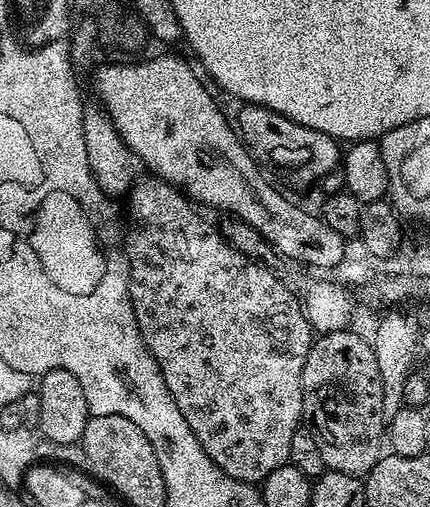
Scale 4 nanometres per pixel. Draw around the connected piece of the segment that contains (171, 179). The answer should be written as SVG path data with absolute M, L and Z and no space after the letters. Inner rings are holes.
M152 56L137 64L104 64L93 74L92 88L122 142L151 175L183 192L189 201L229 212L229 217L249 224L269 246L294 263L337 268L344 257L345 236L326 226L323 216L299 208L268 185L260 173L261 165L240 139L233 121L224 117L208 93L209 85L193 68L180 56Z

